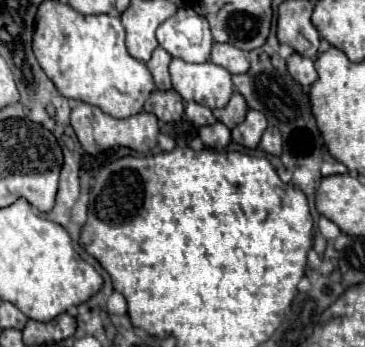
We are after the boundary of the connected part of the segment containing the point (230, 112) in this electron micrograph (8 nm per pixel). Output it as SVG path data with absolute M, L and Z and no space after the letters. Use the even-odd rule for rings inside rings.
M235 92L229 100L229 104L221 110L215 110L215 118L219 122L223 122L227 128L235 128L237 124L241 124L247 116L247 102L243 100L243 96L239 96L239 92Z

